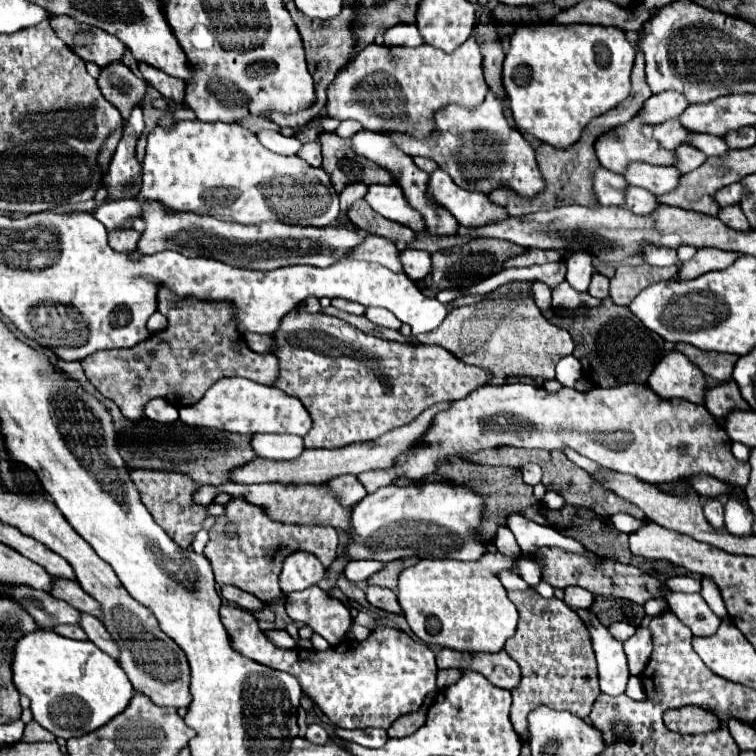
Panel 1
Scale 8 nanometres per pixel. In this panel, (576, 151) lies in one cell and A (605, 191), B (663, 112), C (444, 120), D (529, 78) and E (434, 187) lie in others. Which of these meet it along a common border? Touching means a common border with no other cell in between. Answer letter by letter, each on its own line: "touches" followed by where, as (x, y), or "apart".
A: touches (592, 184)
B: touches (642, 104)
C: touches (523, 195)
D: touches (604, 112)
E: touches (498, 205)

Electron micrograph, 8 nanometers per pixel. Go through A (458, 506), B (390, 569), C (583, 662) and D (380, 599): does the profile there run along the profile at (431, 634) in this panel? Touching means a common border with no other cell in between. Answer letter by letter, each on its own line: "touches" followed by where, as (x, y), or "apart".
A: touches (454, 558)
B: touches (398, 578)
C: touches (518, 617)
D: touches (398, 600)

